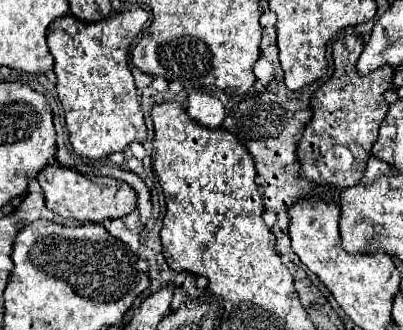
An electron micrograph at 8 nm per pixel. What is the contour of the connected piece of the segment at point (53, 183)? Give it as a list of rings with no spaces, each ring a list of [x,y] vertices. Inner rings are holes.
[[[47,166],[39,172],[37,180],[39,180],[39,186],[43,188],[45,204],[49,206],[51,212],[65,216],[65,218],[79,220],[79,222],[97,224],[97,222],[103,222],[103,220],[123,218],[129,212],[133,212],[133,206],[137,204],[135,190],[129,184],[111,177],[89,179],[80,172],[71,170],[71,168]]]

